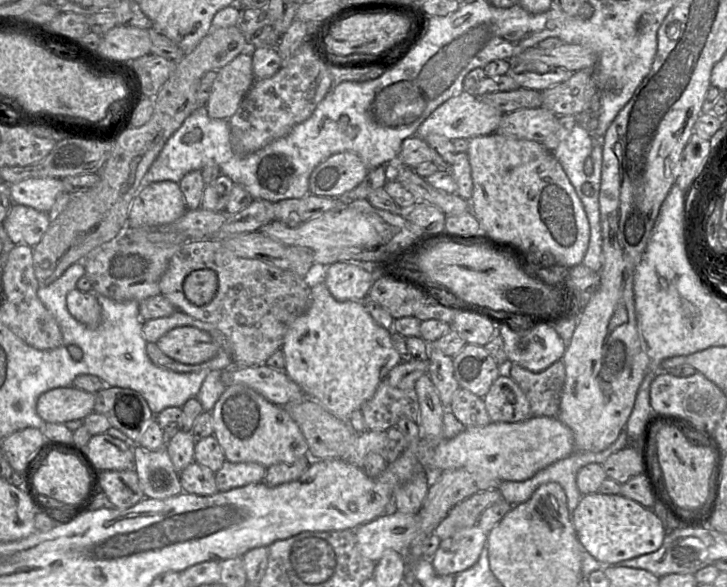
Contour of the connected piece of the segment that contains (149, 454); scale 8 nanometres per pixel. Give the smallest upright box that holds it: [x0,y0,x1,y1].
[133,445,183,499]

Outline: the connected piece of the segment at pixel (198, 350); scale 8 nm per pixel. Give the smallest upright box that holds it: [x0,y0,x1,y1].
[155,326,218,364]

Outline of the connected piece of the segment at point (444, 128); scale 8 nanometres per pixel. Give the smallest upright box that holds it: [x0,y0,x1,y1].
[416,91,503,140]

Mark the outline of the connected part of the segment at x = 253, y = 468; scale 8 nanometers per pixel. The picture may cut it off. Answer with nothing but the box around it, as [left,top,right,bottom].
[215,460,266,491]

